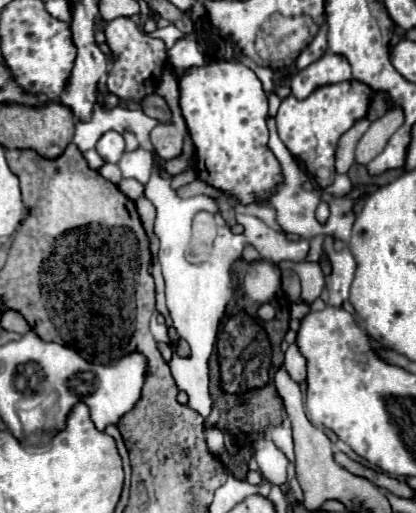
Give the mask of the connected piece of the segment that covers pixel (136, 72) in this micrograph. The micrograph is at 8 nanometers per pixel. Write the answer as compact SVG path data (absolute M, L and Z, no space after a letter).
M118 17L110 21L104 33L106 33L106 43L116 55L116 61L112 63L112 69L108 73L108 91L118 95L122 101L142 101L146 95L154 93L166 63L164 43L142 33L132 17Z

